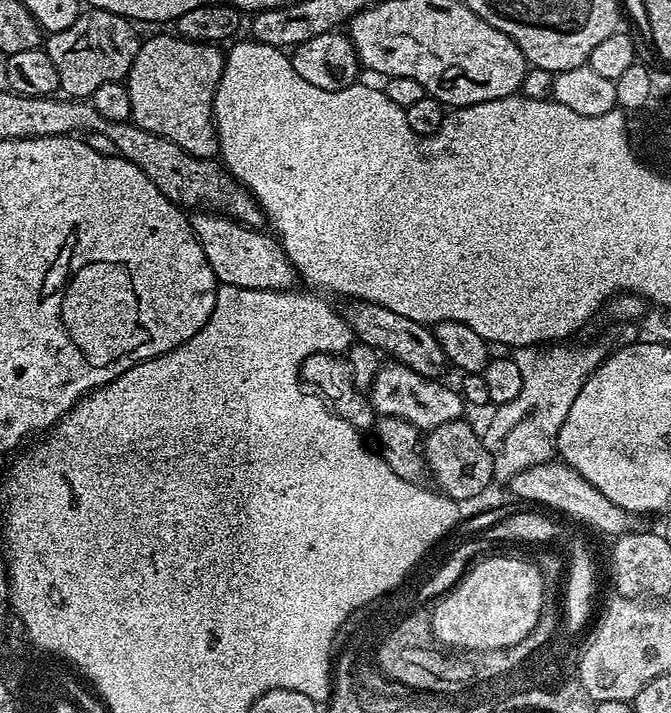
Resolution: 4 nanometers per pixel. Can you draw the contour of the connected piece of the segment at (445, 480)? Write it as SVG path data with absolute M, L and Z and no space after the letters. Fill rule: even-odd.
M463 419L455 420L454 422L446 422L446 426L438 426L431 429L423 437L422 447L424 450L424 462L429 473L436 475L435 487L439 489L443 495L448 496L451 500L457 502L465 502L471 496L476 496L488 483L493 483L494 477L492 474L492 456L486 450L481 433L475 432L470 425L464 424Z

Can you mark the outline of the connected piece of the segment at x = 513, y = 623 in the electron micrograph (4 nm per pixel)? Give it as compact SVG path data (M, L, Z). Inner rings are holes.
M488 556L465 571L462 582L445 601L436 601L430 612L430 632L448 650L490 651L522 642L542 619L545 608L542 574L531 559Z

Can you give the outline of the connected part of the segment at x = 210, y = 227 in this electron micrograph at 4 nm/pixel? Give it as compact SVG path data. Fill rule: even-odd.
M211 210L197 211L191 221L194 234L202 246L202 254L206 254L206 262L210 262L210 270L214 270L220 284L282 292L291 289L295 285L292 283L297 283L298 273L288 260L284 247L267 231L249 228L233 217Z

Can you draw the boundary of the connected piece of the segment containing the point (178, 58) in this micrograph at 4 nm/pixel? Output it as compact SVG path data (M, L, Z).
M179 34L172 36L152 36L143 41L134 58L134 66L130 66L126 77L126 87L130 94L131 123L142 126L142 130L150 130L150 134L158 134L170 142L174 142L182 150L203 160L211 160L220 151L220 135L216 133L216 121L212 118L212 103L218 82L222 78L224 61L223 51L214 44L199 44L193 40L185 40Z

